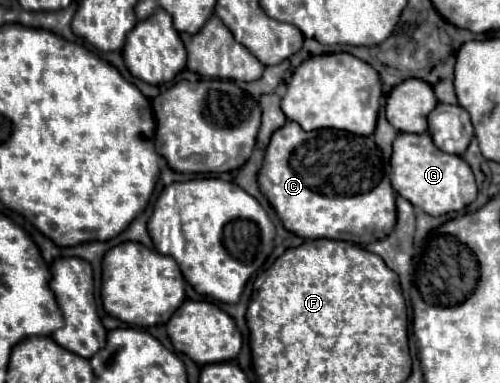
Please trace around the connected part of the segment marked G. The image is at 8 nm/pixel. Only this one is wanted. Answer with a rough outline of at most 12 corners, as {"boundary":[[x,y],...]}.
{"boundary":[[399,133],[391,185],[427,215],[477,197],[471,167],[427,133]]}

